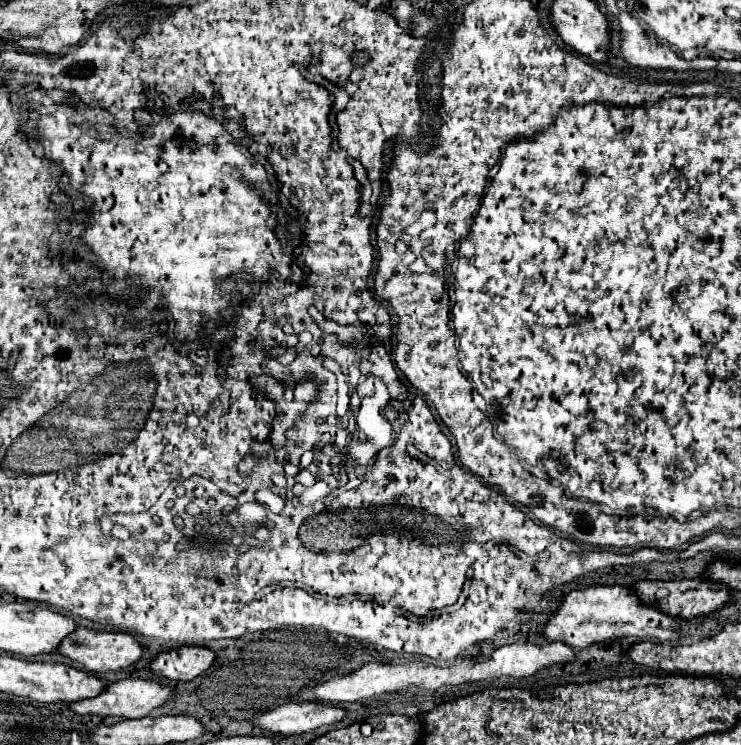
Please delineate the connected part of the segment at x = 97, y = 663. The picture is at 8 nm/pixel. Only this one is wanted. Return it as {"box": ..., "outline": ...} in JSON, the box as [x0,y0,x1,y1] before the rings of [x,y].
{"box":[57,627,143,673],"outline":[[[75,627],[75,633],[69,633],[59,649],[57,649],[61,655],[69,657],[71,661],[77,661],[81,663],[87,671],[91,673],[107,673],[107,671],[115,671],[115,669],[123,669],[123,667],[129,667],[133,665],[143,649],[141,645],[133,639],[133,635],[129,633],[107,633],[107,631],[95,631],[95,629],[87,629],[87,627]]]}

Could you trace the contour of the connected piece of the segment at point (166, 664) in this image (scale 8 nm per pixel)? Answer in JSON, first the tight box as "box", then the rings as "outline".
{"box":[151,647,215,681],"outline":[[[179,647],[161,651],[151,661],[151,673],[163,679],[191,681],[201,675],[215,659],[215,653],[205,647]]]}

